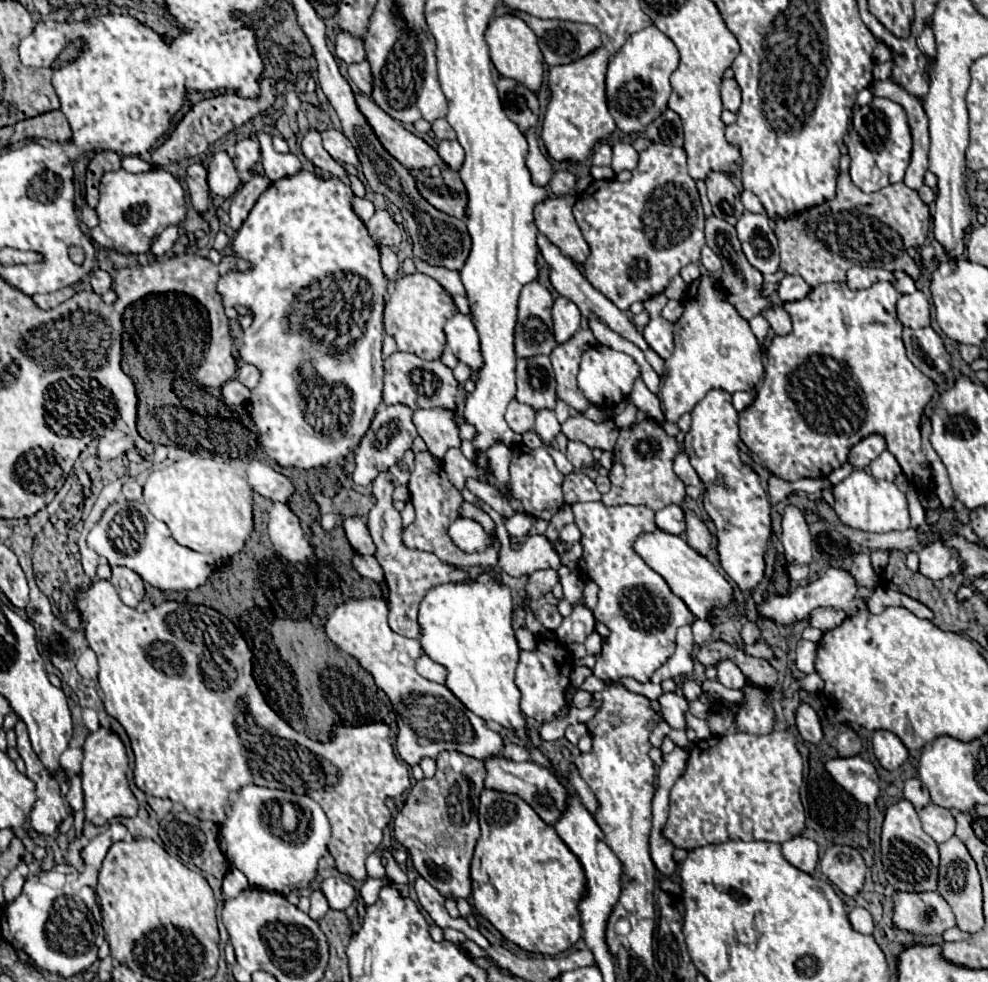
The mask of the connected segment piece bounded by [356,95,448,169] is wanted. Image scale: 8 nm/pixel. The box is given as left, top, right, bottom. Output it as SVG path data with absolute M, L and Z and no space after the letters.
M356 95L356 103L358 103L360 111L364 113L364 117L368 119L370 127L374 129L380 143L404 167L408 167L408 169L430 169L432 165L438 165L440 169L448 167L438 157L434 147L430 147L422 137L404 129L404 125L400 121L394 121L370 97Z

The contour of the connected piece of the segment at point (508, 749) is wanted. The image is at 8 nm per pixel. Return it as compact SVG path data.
M506 743L504 749L502 749L502 755L506 759L512 759L512 761L530 761L528 751L522 745L516 745L516 743Z

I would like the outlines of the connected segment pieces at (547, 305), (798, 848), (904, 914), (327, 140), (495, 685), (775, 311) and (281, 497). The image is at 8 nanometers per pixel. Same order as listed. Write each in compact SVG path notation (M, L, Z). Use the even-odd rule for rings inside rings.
M532 281L522 289L518 303L518 321L516 321L516 357L534 357L534 355L550 355L556 347L552 333L552 295L540 283Z
M798 835L792 837L790 841L782 843L782 851L786 861L790 861L794 867L798 867L800 871L806 871L812 875L812 871L816 869L818 863L818 847L812 839Z
M902 893L892 895L894 925L900 931L918 935L942 935L946 929L956 927L950 905L938 893Z
M328 129L328 131L322 133L322 141L324 141L324 149L336 161L342 161L342 163L348 163L348 165L356 165L358 163L356 151L354 151L354 147L350 145L350 141L346 139L346 135L342 131Z
M482 573L472 583L446 583L434 587L420 603L420 627L422 645L430 659L448 669L446 687L478 717L492 719L502 725L510 735L526 739L526 719L520 711L520 691L514 683L514 671L518 665L518 643L512 631L512 597L506 585L500 585L494 575Z
M780 303L770 305L762 315L768 319L768 323L770 323L770 327L776 331L776 335L786 335L786 333L790 333L790 331L792 331L790 315L782 309L782 305L780 305Z
M252 461L248 465L248 483L262 497L280 503L288 503L290 497L296 493L294 483L286 475L274 471L270 465L264 465L260 461Z

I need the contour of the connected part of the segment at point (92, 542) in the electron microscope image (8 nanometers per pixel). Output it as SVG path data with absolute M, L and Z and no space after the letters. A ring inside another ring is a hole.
M108 507L104 511L102 519L88 533L88 537L86 537L88 547L92 547L98 555L106 557L110 565L124 565L124 567L136 571L148 585L152 585L160 591L186 591L186 589L198 589L200 585L204 585L214 569L212 557L196 553L196 551L176 543L170 535L170 529L166 527L166 523L156 519L150 511L142 509L140 519L142 519L144 531L142 533L128 531L122 515L118 521L116 515L110 515L110 507Z

